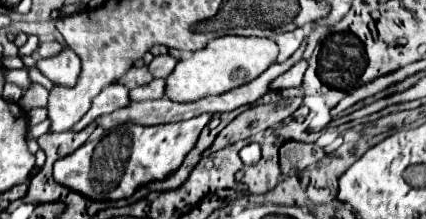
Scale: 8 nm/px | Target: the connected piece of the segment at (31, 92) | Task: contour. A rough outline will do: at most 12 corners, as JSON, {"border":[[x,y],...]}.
{"border":[[33,83],[25,91],[21,105],[25,111],[47,105],[47,91]]}

